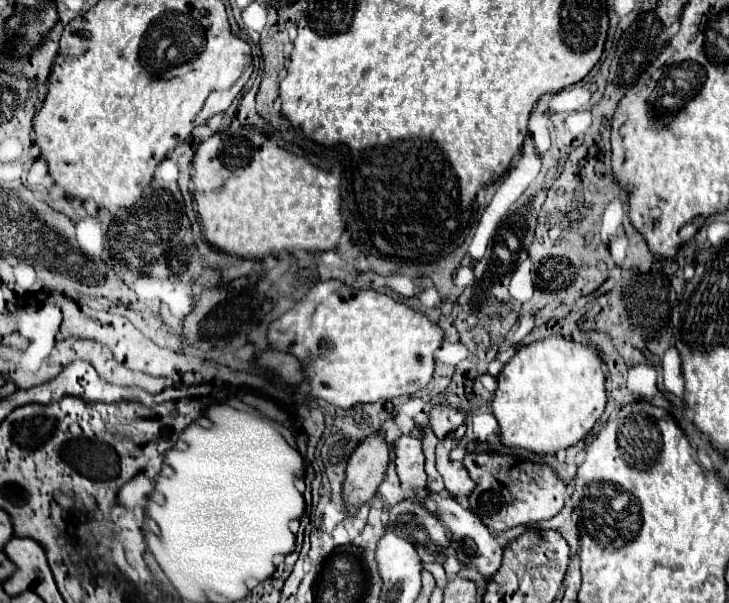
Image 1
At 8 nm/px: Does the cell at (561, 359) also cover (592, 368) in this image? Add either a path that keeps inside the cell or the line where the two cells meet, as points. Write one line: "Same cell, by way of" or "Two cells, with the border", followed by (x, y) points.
Same cell, by way of (575, 365)

